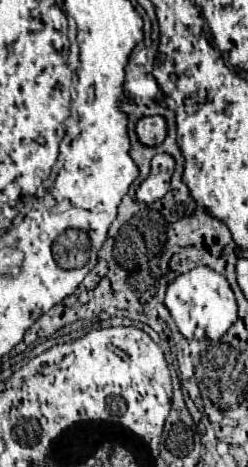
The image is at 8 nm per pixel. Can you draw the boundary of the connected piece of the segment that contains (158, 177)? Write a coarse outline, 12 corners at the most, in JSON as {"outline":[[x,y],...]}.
{"outline":[[165,153],[151,159],[149,177],[135,201],[149,205],[169,191],[175,161]]}

